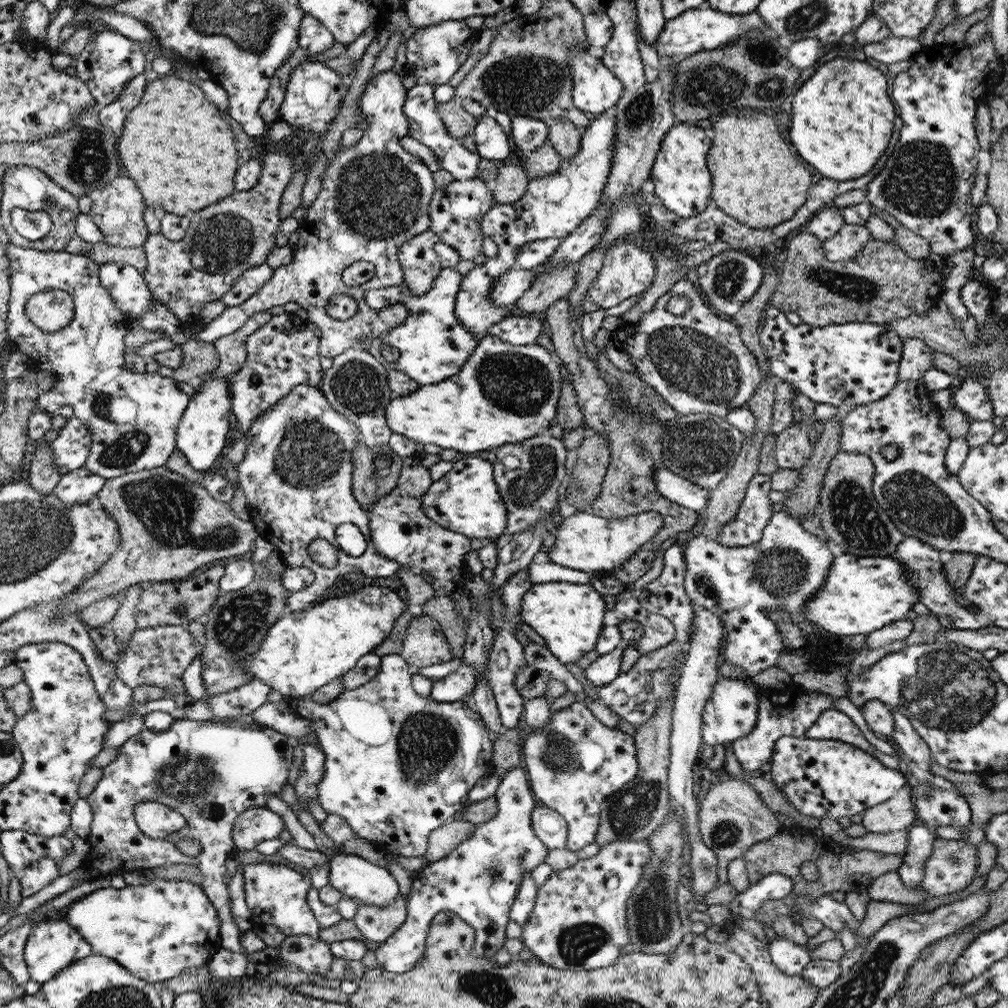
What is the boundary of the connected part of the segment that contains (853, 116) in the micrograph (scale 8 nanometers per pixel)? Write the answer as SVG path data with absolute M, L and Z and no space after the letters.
M836 58L816 70L800 87L792 103L790 138L798 154L816 168L819 177L838 182L870 172L890 144L896 110L884 74L867 60Z

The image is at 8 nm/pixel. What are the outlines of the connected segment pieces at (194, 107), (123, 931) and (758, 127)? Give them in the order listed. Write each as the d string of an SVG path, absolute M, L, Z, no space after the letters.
M178 74L149 78L144 86L146 90L140 106L136 106L136 110L132 110L124 122L120 136L120 156L124 156L128 174L136 180L136 184L140 184L140 188L144 188L147 209L160 206L165 212L186 216L188 212L200 212L230 196L234 192L238 152L234 148L234 132L220 118L216 106L204 96L204 91L194 86L194 83L186 82L186 78Z
M156 878L140 885L127 884L120 889L111 886L101 888L73 901L59 914L91 944L94 954L116 959L140 980L149 983L161 984L182 972L200 968L223 947L220 938L222 918L198 881Z
M752 114L748 118L726 116L716 122L714 130L716 136L706 160L712 181L711 198L716 202L716 206L724 210L728 216L756 230L773 229L792 218L807 200L813 182L812 174L806 170L804 162L792 152L788 142L780 136L774 118L764 114Z

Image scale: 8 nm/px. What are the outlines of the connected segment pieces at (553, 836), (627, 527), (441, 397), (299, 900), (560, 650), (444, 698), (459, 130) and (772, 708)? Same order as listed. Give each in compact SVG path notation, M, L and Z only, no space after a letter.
M536 804L531 814L532 828L536 836L551 851L564 849L567 841L567 822L559 812Z
M577 511L568 516L556 528L556 540L548 552L550 561L585 573L602 574L622 566L630 560L638 549L646 544L662 527L661 517L654 512L646 512L626 518L607 520L600 516Z
M486 334L458 375L439 384L422 385L408 396L394 396L386 406L386 421L392 432L420 444L436 444L457 450L460 455L479 454L549 432L548 428L556 418L556 406L564 378L559 364L552 360L552 354L540 344L513 345Z
M248 864L244 866L245 901L251 909L252 922L258 926L274 924L287 936L316 935L321 929L308 904L310 878L288 866Z
M542 582L533 584L522 598L520 617L546 640L546 647L562 665L578 662L595 648L598 636L604 628L606 602L596 588L590 584L571 582Z
M462 660L452 673L433 681L430 697L438 702L456 702L472 694L478 684L478 671Z
M458 99L437 103L436 110L448 134L454 138L462 140L465 136L472 134L474 127L478 124L477 118L468 113Z
M790 682L788 688L784 690L764 691L758 698L758 723L750 734L732 743L734 756L744 771L758 774L770 764L779 739L783 736L804 737L820 714L832 708L834 708L834 696L807 690L794 682Z

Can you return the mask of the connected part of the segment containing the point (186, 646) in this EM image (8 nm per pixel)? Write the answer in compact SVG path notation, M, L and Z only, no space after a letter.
M162 625L152 628L136 628L128 640L126 650L119 650L114 660L114 671L118 678L131 689L142 685L158 686L167 691L167 696L178 696L185 692L184 672L203 651L199 641L183 625Z

